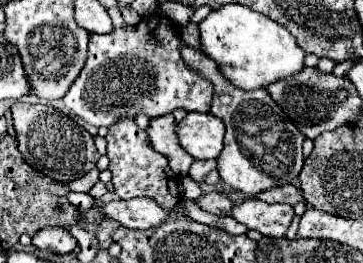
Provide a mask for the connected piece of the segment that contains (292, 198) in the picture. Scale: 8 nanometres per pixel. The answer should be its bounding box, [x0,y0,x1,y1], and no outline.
[259,185,305,207]

